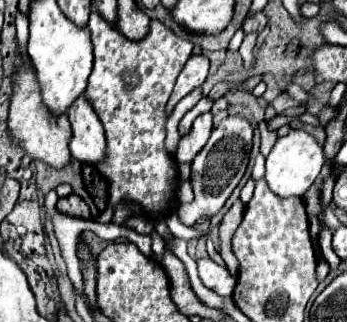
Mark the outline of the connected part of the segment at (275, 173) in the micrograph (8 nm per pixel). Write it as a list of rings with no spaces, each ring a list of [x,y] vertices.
[[[292,129],[286,137],[278,137],[276,145],[266,157],[266,181],[270,189],[280,197],[292,197],[292,195],[302,197],[318,177],[322,165],[324,165],[324,153],[322,147],[316,143],[316,139],[304,129]]]

